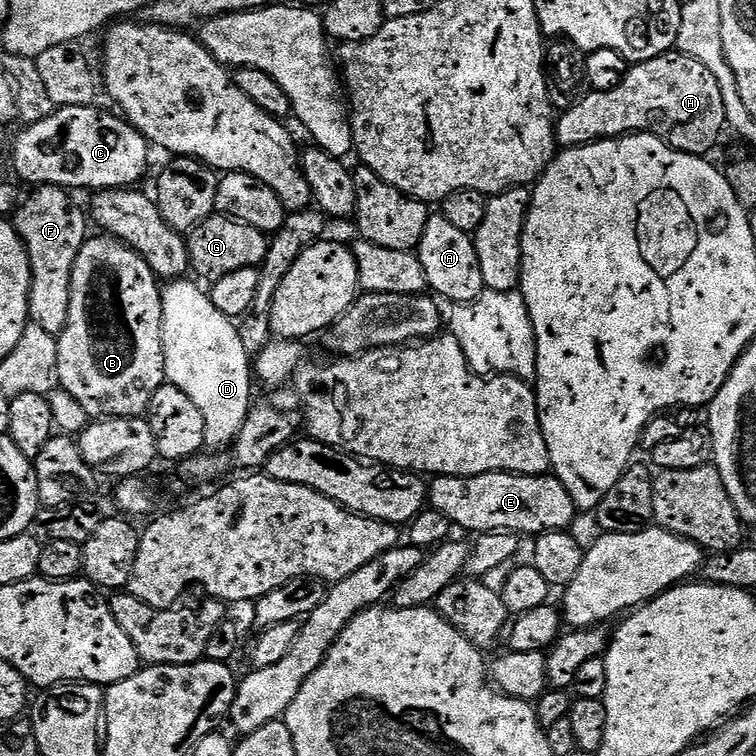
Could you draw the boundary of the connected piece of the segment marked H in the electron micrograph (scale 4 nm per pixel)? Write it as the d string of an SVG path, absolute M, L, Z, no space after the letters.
M679 50L667 52L658 58L650 58L641 64L632 64L622 82L614 86L614 90L589 91L587 95L577 104L570 105L561 116L559 113L555 121L556 138L564 148L581 148L593 140L614 140L618 136L647 134L660 137L665 144L677 148L680 152L707 157L708 151L719 142L720 135L726 132L728 119L718 78L714 78L714 74L710 74L710 70L702 66L702 62Z

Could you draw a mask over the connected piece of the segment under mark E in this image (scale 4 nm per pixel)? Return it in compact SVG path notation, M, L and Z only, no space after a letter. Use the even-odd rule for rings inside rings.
M487 472L477 476L437 476L426 488L426 496L435 511L443 512L457 529L465 528L471 534L485 532L511 532L513 534L539 534L541 532L562 532L571 529L572 519L578 516L578 509L572 503L566 486L555 475L515 476L513 472Z

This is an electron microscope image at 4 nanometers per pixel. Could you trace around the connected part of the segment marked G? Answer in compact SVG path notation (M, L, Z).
M213 214L210 218L203 220L197 228L187 233L186 239L191 271L197 272L195 275L201 281L208 280L207 282L226 278L226 274L234 274L234 270L260 268L270 243L269 237L262 230L223 214Z

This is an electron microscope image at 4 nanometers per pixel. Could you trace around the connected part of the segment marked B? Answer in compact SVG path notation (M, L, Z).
M93 235L85 240L74 262L68 324L58 337L59 387L71 394L90 418L139 417L152 401L152 395L166 382L161 326L162 284L150 266L116 237Z

